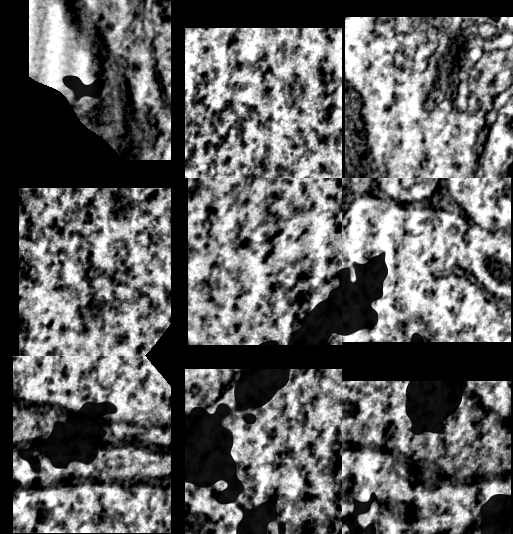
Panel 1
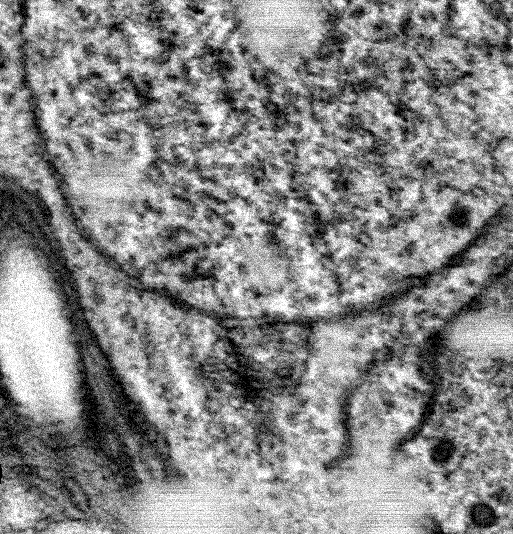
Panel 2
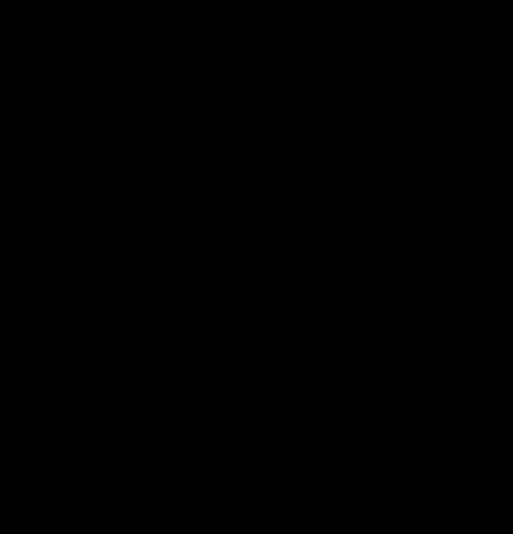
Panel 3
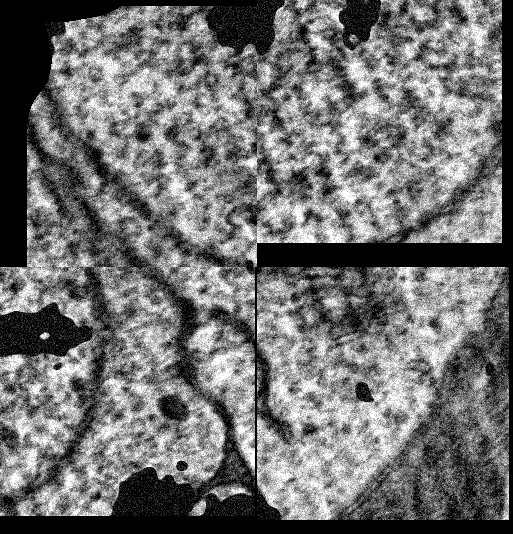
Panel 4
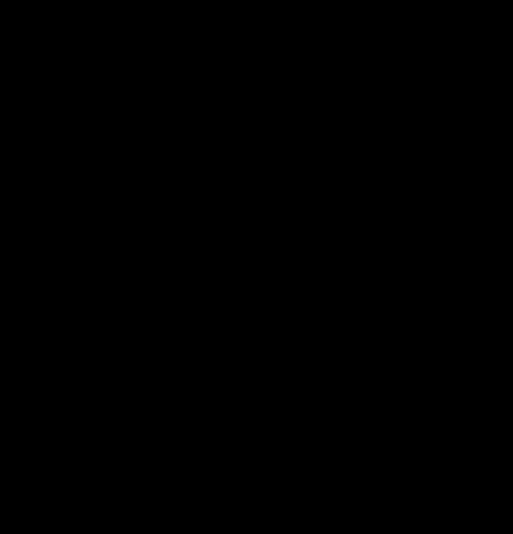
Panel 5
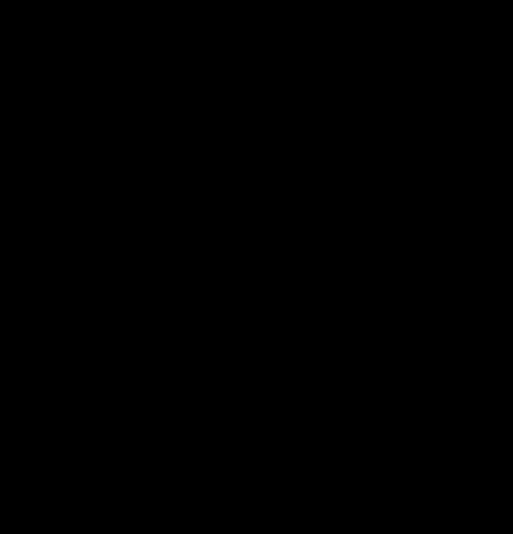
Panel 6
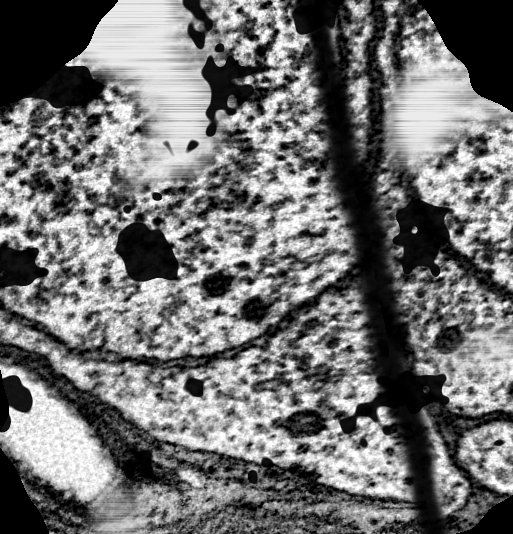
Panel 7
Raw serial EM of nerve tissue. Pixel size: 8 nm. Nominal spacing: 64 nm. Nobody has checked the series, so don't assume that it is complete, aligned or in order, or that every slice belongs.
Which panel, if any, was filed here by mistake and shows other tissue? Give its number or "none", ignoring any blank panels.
none

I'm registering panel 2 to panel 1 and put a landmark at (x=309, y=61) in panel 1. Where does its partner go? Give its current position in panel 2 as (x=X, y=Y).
(x=477, y=112)

